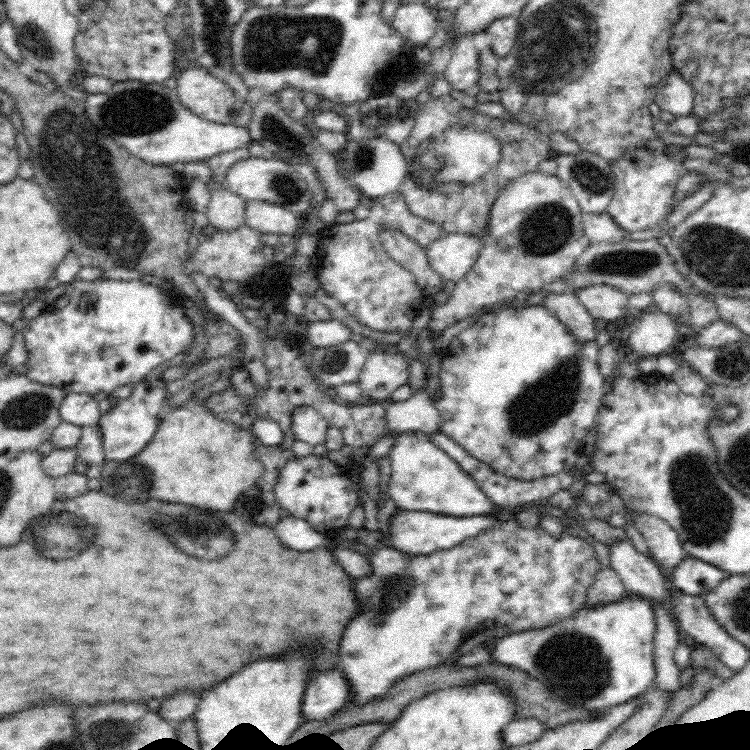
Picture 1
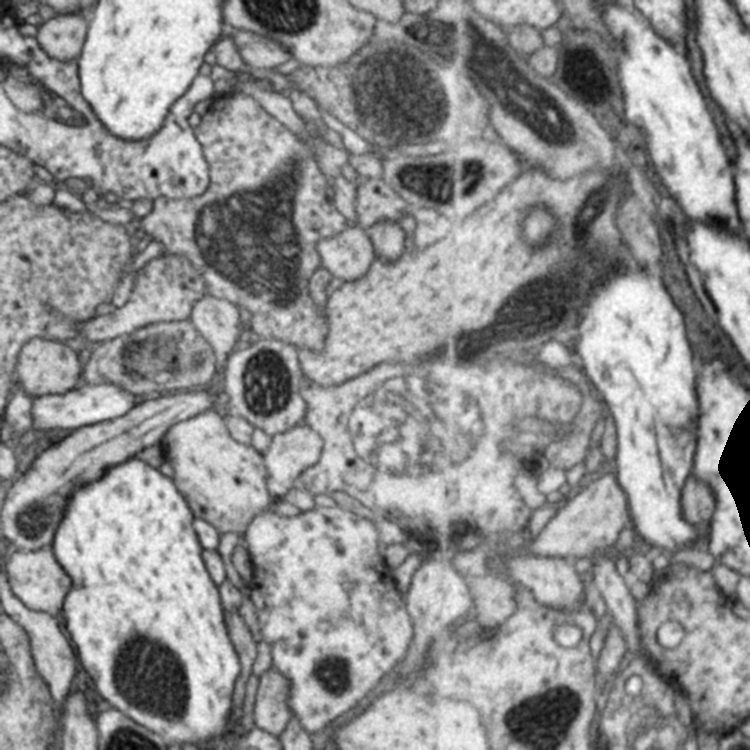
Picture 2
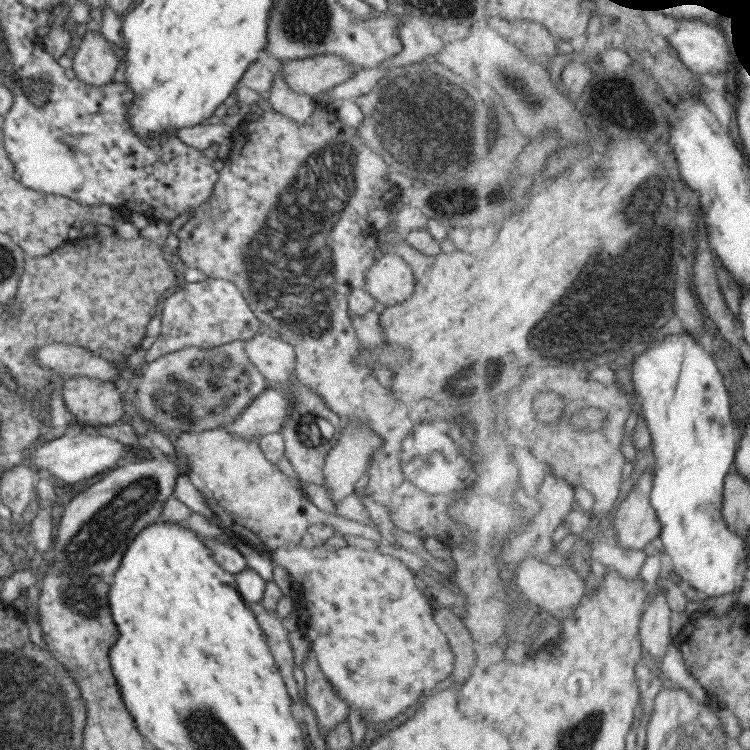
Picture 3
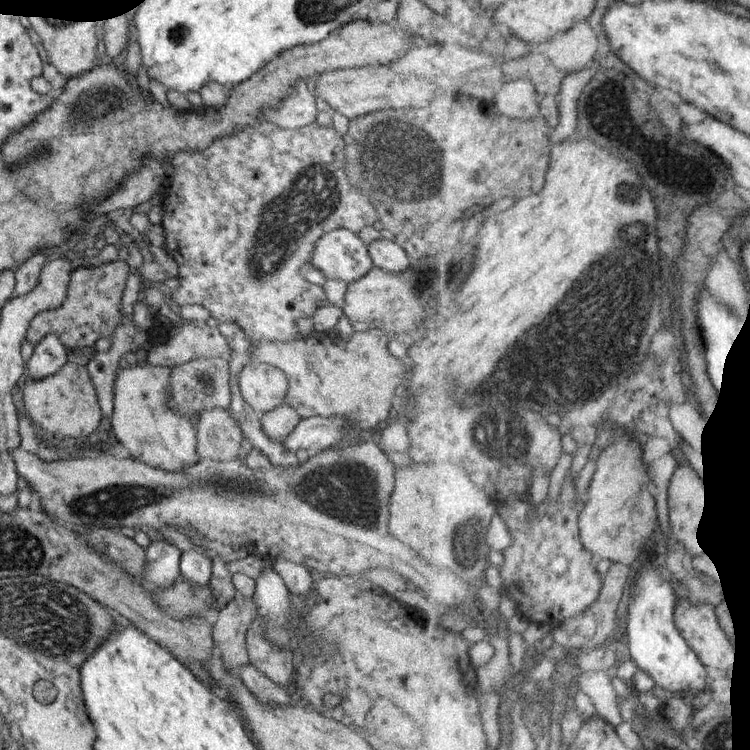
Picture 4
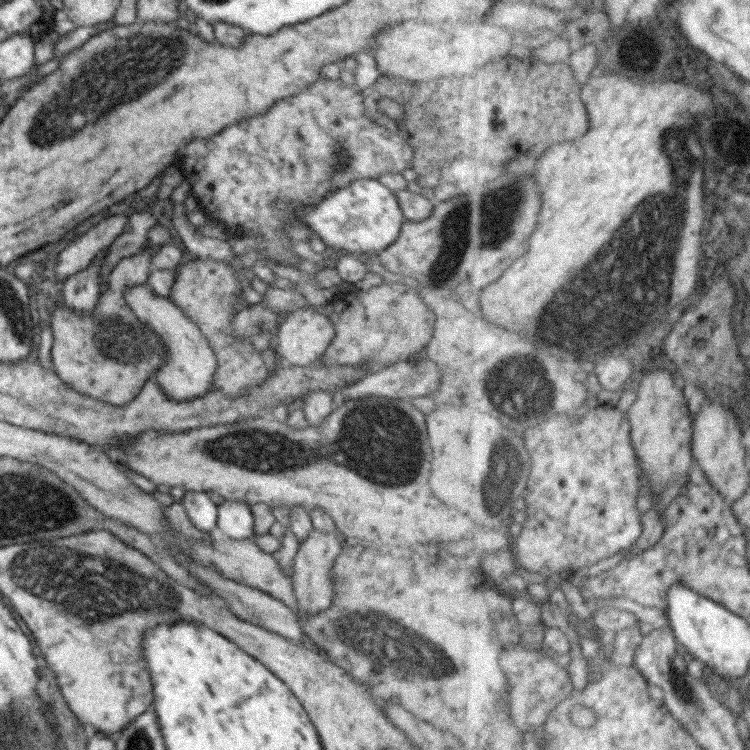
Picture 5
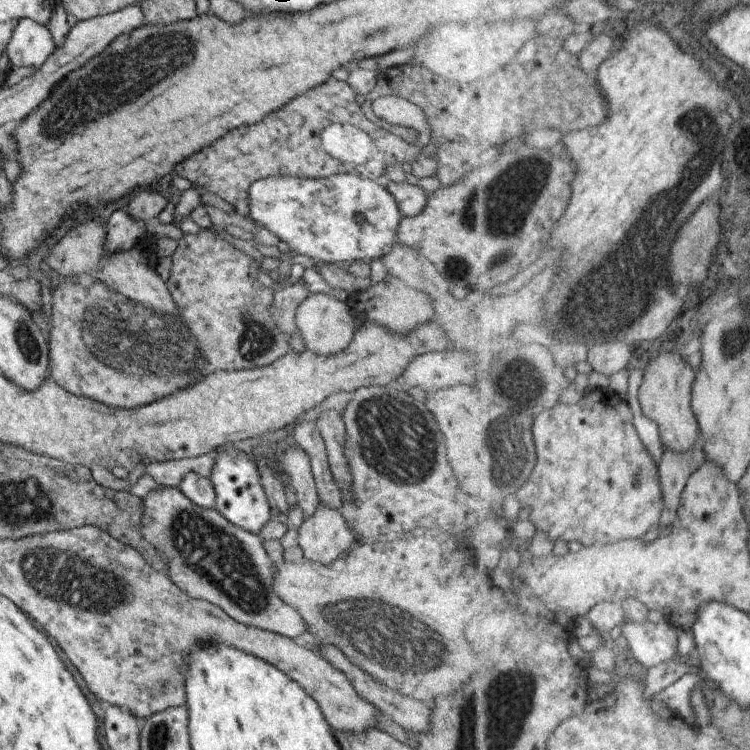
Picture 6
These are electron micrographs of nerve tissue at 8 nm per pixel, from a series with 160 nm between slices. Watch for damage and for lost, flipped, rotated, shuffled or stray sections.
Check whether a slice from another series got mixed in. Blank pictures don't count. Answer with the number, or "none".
1

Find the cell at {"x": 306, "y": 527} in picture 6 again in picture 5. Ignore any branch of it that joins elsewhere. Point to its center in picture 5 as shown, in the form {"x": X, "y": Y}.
{"x": 311, "y": 573}

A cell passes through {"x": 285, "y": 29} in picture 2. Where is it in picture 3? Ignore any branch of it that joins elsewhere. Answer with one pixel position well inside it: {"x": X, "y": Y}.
{"x": 305, "y": 22}

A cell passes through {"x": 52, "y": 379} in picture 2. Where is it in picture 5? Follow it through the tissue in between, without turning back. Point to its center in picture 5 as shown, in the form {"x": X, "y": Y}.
{"x": 108, "y": 355}

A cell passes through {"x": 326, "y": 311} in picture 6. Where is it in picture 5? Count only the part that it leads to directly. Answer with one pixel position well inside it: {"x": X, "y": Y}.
{"x": 302, "y": 339}

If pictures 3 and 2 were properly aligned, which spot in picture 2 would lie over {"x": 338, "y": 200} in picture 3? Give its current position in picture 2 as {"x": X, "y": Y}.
{"x": 314, "y": 168}

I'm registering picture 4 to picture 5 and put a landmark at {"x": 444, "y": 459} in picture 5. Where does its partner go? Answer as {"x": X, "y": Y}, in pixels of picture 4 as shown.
{"x": 409, "y": 500}

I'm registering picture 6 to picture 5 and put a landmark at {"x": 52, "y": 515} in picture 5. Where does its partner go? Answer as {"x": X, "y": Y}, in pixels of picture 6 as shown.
{"x": 63, "y": 520}

